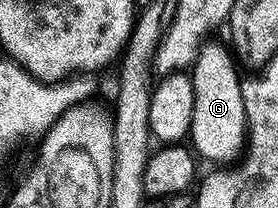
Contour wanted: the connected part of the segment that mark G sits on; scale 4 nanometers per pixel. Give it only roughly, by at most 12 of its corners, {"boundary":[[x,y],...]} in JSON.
{"boundary":[[202,43],[188,139],[213,166],[247,147],[234,53]]}

